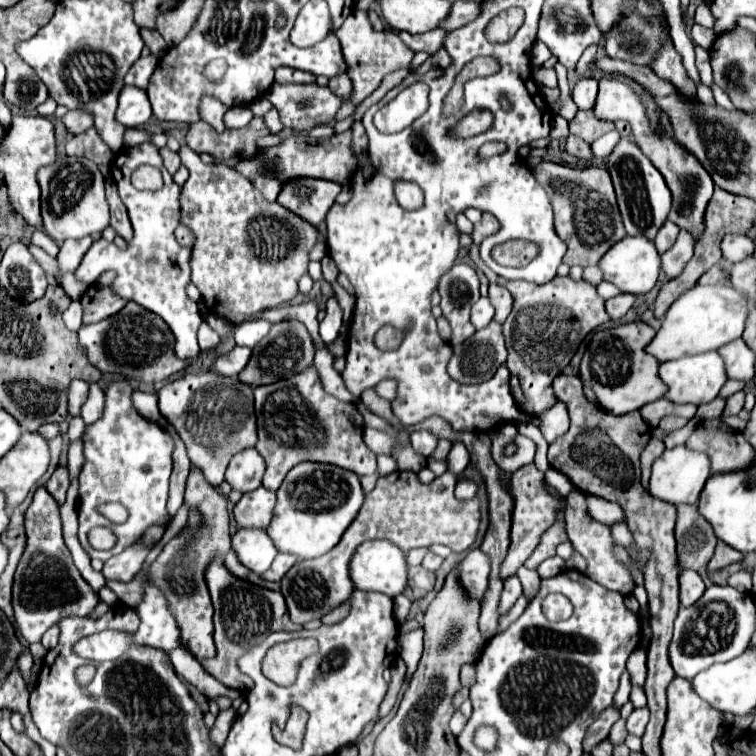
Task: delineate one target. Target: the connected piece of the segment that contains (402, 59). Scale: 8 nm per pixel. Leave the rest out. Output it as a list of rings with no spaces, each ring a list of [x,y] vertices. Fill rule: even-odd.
[[[354,11],[350,17],[347,17],[342,27],[336,29],[336,37],[342,43],[346,73],[354,83],[352,91],[354,105],[362,103],[370,93],[374,93],[382,83],[384,75],[394,73],[398,69],[410,69],[414,59],[414,51],[400,41],[396,31],[374,31],[368,23],[366,11]]]

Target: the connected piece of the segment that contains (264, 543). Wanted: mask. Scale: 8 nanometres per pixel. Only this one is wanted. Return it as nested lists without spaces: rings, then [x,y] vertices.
[[[238,529],[232,537],[232,549],[242,565],[262,575],[278,555],[266,529]]]

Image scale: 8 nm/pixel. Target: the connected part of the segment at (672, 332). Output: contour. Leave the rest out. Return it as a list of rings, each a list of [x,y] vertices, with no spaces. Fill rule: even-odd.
[[[730,283],[718,285],[694,285],[680,295],[668,309],[662,327],[654,341],[648,345],[648,353],[658,361],[672,361],[686,355],[698,355],[720,349],[722,345],[742,337],[744,323],[748,317],[748,295],[738,291]]]

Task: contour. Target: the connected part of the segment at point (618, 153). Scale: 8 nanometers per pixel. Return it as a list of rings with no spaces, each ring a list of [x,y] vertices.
[[[622,137],[620,143],[612,149],[612,153],[606,159],[606,169],[612,177],[616,197],[618,197],[618,207],[628,235],[642,233],[654,239],[658,229],[666,221],[666,215],[670,211],[670,201],[672,201],[664,177],[660,177],[660,171],[650,163],[650,159],[630,137]]]

